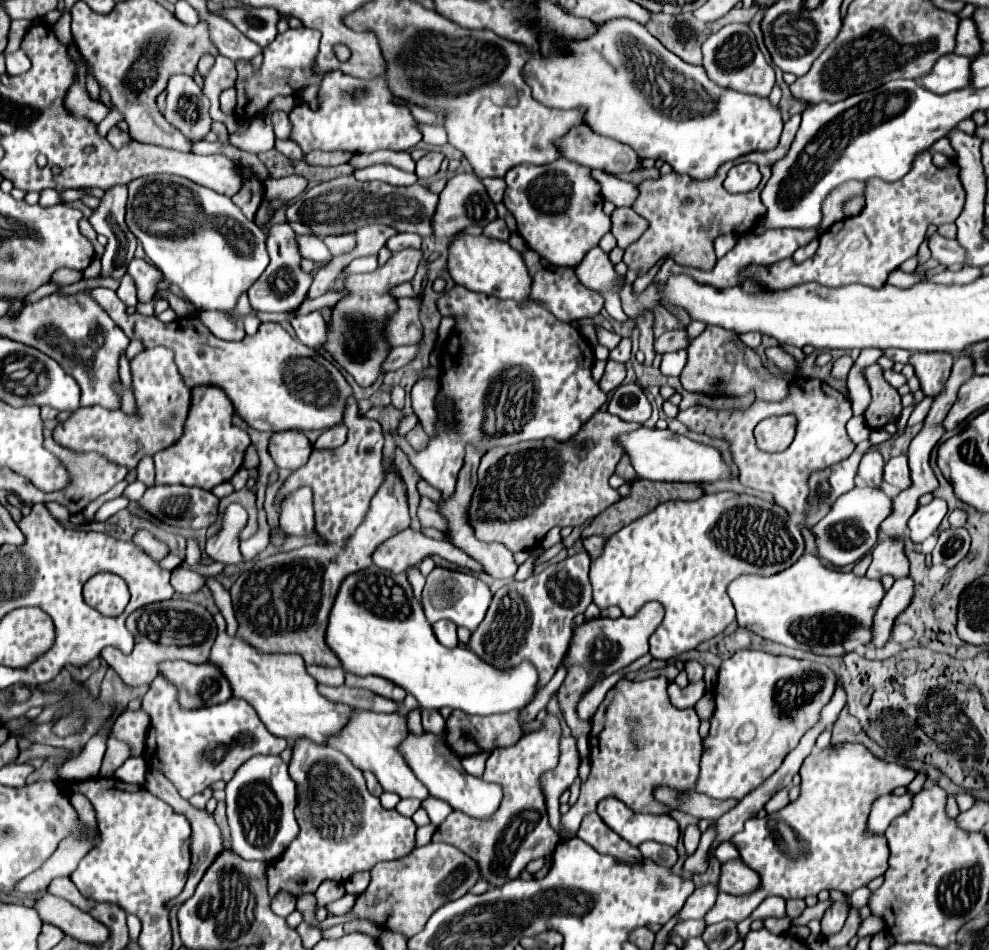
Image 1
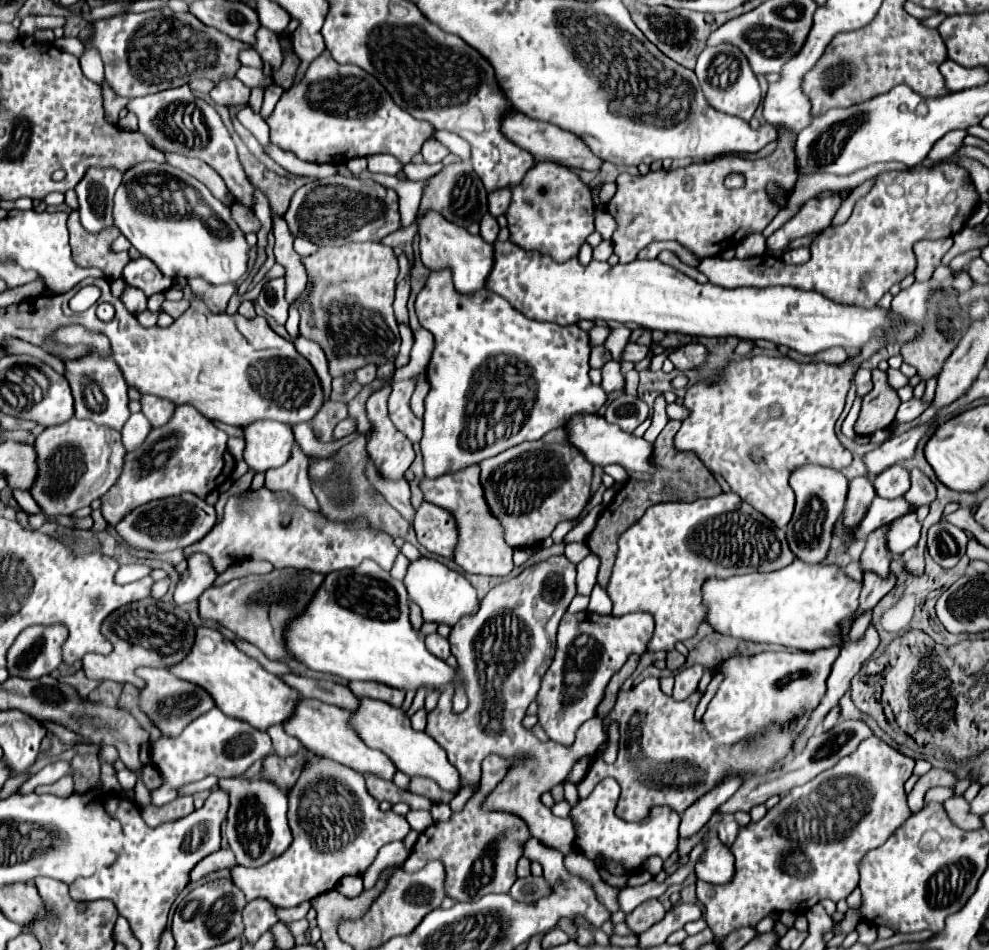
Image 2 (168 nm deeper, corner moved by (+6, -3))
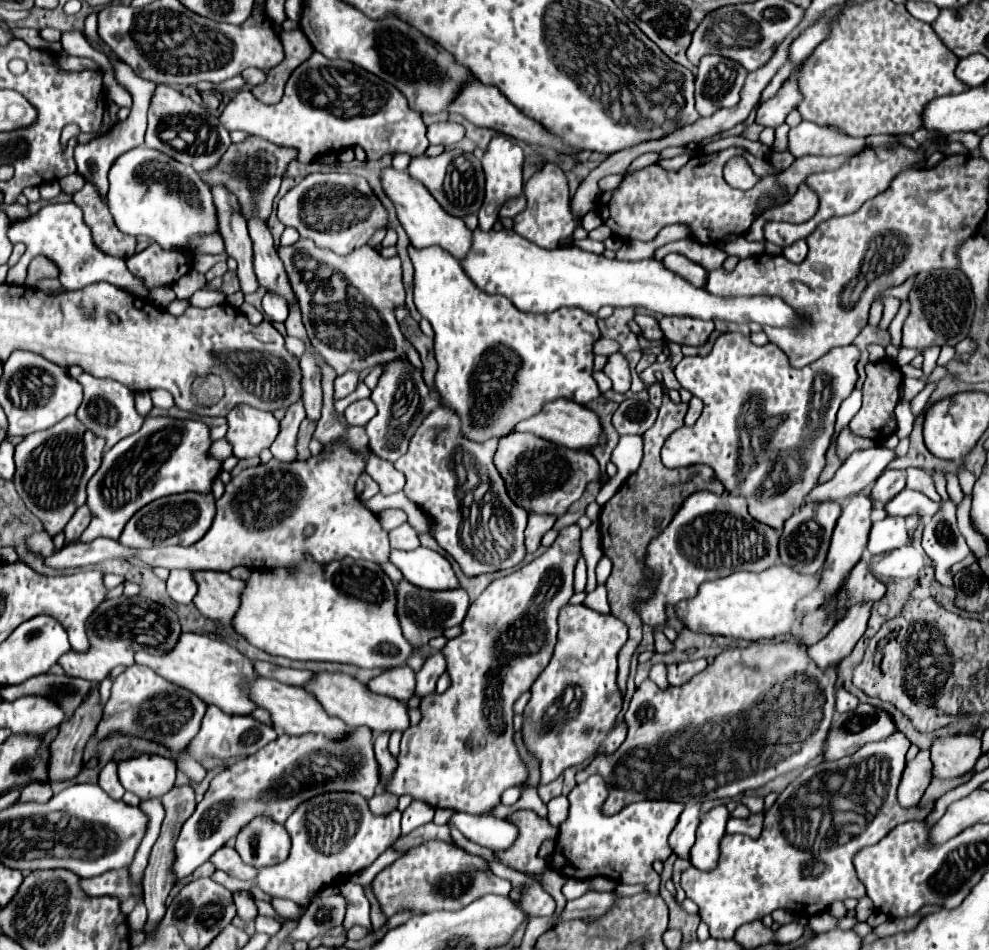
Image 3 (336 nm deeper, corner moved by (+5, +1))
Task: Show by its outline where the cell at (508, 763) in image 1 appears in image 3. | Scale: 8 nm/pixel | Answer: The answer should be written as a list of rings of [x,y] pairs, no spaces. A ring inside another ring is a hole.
[[[428,841],[410,849],[396,863],[380,871],[372,881],[372,893],[376,895],[382,913],[390,919],[400,911],[412,911],[414,915],[458,911],[488,893],[506,897],[510,893],[510,883],[496,877],[482,857],[466,853],[444,841]]]

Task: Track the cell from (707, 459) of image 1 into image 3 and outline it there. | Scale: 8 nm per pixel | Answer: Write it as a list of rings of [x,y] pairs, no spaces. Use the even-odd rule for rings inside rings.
[[[554,399],[542,405],[542,409],[520,421],[514,431],[522,431],[522,433],[532,433],[536,437],[542,437],[546,441],[554,441],[558,445],[570,447],[570,449],[584,449],[584,447],[594,447],[594,445],[602,445],[604,443],[604,433],[598,421],[598,415],[592,413],[590,409],[586,409],[584,405],[578,405],[574,401],[566,401],[566,399]]]

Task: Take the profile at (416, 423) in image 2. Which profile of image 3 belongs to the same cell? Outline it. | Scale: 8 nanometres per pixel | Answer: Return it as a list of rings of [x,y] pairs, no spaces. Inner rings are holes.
[[[439,406],[422,421],[422,427],[416,431],[414,439],[410,441],[410,449],[402,455],[394,467],[404,473],[406,485],[404,495],[414,501],[428,517],[434,519],[434,533],[432,537],[438,545],[454,557],[466,577],[478,577],[484,573],[494,573],[500,569],[512,569],[526,557],[524,545],[524,529],[526,529],[526,511],[518,507],[504,485],[496,465],[494,453],[498,449],[500,437],[488,439],[486,443],[474,443],[466,439],[460,431],[458,415],[447,407]]]

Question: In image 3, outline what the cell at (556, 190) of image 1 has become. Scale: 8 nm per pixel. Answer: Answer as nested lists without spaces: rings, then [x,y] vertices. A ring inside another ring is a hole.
[[[546,163],[526,185],[524,185],[524,195],[528,199],[526,211],[514,217],[514,231],[522,235],[524,239],[536,243],[538,247],[544,249],[554,249],[560,247],[566,239],[572,237],[572,231],[576,227],[572,209],[570,209],[570,193],[568,193],[568,183],[566,175],[558,165]]]

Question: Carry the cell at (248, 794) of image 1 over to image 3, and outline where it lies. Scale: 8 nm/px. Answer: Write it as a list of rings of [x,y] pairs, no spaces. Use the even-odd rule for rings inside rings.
[[[258,817],[236,837],[236,851],[244,863],[260,869],[282,863],[290,851],[290,835],[284,825]]]

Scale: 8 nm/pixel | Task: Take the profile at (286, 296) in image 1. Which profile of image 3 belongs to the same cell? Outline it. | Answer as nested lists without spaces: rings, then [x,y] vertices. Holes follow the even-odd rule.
[[[266,293],[264,299],[262,299],[262,307],[264,307],[266,317],[272,319],[272,321],[284,321],[284,319],[288,317],[288,307],[286,307],[286,303],[282,303],[282,299],[278,299],[276,295]]]

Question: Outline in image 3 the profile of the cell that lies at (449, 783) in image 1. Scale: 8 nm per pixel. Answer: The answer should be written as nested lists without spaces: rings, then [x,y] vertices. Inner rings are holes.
[[[320,671],[316,673],[306,685],[304,689],[316,699],[322,703],[324,711],[328,715],[336,715],[338,719],[342,719],[348,727],[360,727],[360,725],[366,725],[370,727],[374,733],[380,733],[380,731],[404,731],[410,721],[408,721],[408,707],[406,703],[398,701],[398,699],[392,699],[392,697],[386,697],[386,695],[378,695],[378,693],[372,693],[370,689],[366,689],[364,683],[360,683],[358,679],[350,677],[350,675],[344,675],[344,673],[328,673],[328,671]]]

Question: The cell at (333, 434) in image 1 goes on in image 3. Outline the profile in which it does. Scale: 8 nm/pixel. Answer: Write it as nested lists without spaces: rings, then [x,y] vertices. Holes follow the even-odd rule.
[[[360,399],[360,401],[354,401],[346,411],[346,421],[350,425],[366,425],[374,415],[376,415],[376,405],[370,401],[370,399]]]

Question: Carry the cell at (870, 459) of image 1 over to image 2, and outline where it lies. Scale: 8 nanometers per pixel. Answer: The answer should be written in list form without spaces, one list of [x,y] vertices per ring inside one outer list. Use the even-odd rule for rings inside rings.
[[[855,477],[853,481],[849,481],[849,495],[843,513],[843,519],[845,523],[849,523],[849,527],[853,527],[853,523],[857,523],[861,515],[865,515],[865,507],[871,503],[873,497],[875,487],[867,477]]]

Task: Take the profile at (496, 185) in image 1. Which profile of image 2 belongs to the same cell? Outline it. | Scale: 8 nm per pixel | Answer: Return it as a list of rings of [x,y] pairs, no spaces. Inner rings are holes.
[[[509,189],[491,191],[491,193],[489,193],[489,213],[491,213],[493,217],[503,215],[503,213],[507,211],[507,207],[509,207],[509,199],[511,199]]]

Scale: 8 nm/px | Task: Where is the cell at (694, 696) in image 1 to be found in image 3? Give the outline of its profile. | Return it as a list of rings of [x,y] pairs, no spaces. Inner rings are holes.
[[[696,659],[696,661],[686,661],[686,663],[678,663],[678,665],[666,665],[668,671],[668,683],[670,685],[682,685],[688,683],[696,673],[706,669],[706,659]]]

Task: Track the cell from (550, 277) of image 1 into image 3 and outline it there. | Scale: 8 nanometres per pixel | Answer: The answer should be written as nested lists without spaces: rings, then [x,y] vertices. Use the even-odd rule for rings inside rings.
[[[474,229],[474,239],[468,255],[460,261],[466,275],[474,285],[488,295],[508,297],[520,311],[550,313],[560,307],[580,307],[588,313],[598,313],[604,305],[630,307],[636,305],[642,311],[654,315],[688,315],[698,319],[728,319],[736,323],[756,321],[772,327],[798,327],[800,317],[782,299],[770,297],[736,297],[722,299],[710,295],[706,289],[692,287],[680,275],[674,275],[656,259],[644,261],[618,261],[604,255],[586,253],[574,245],[558,249],[542,249],[522,239],[516,231],[482,231]]]

